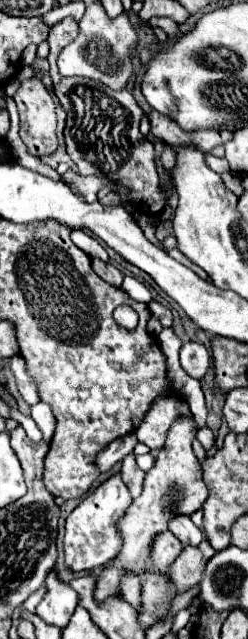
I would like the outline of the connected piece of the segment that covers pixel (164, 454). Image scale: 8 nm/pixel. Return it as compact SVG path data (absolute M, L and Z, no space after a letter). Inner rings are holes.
M192 416L176 418L168 430L166 444L160 448L156 456L154 466L146 472L142 494L132 502L130 510L126 510L122 522L118 522L118 528L122 530L124 536L124 546L118 558L114 558L98 578L98 586L94 592L98 602L102 602L110 594L120 592L118 582L126 570L142 574L142 566L146 566L146 562L150 560L150 538L154 538L158 530L168 530L168 520L174 514L190 516L192 512L202 508L204 500L208 498L208 488L202 480L202 466L192 450L194 438L196 438L196 420Z

